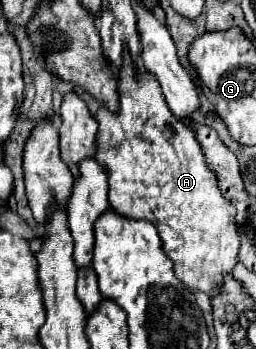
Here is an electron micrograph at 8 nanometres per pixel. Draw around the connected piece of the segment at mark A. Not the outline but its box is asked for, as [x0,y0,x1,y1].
[95,49,239,297]

